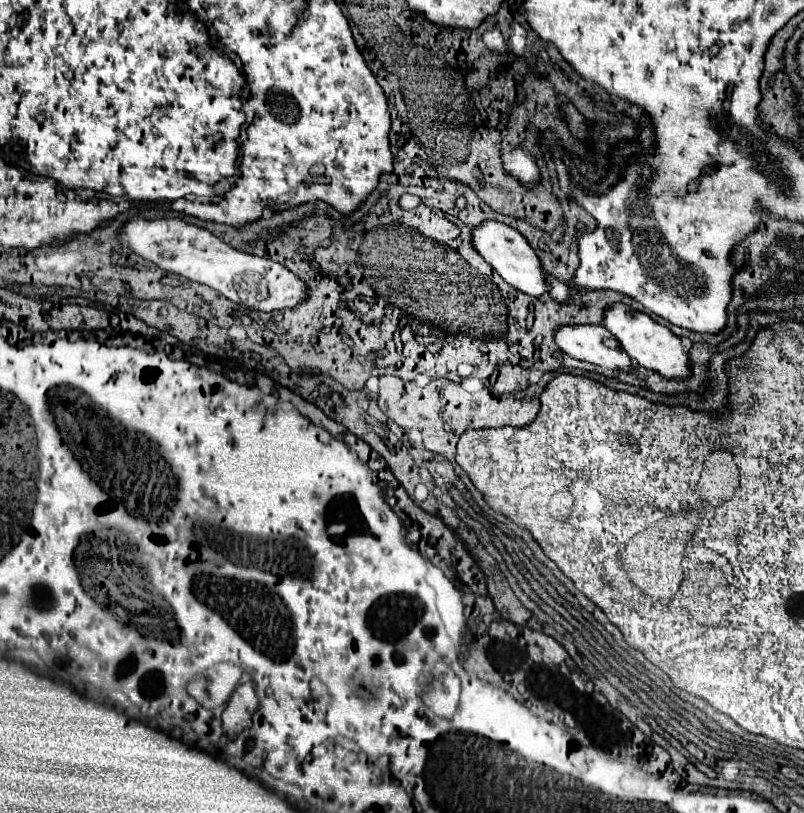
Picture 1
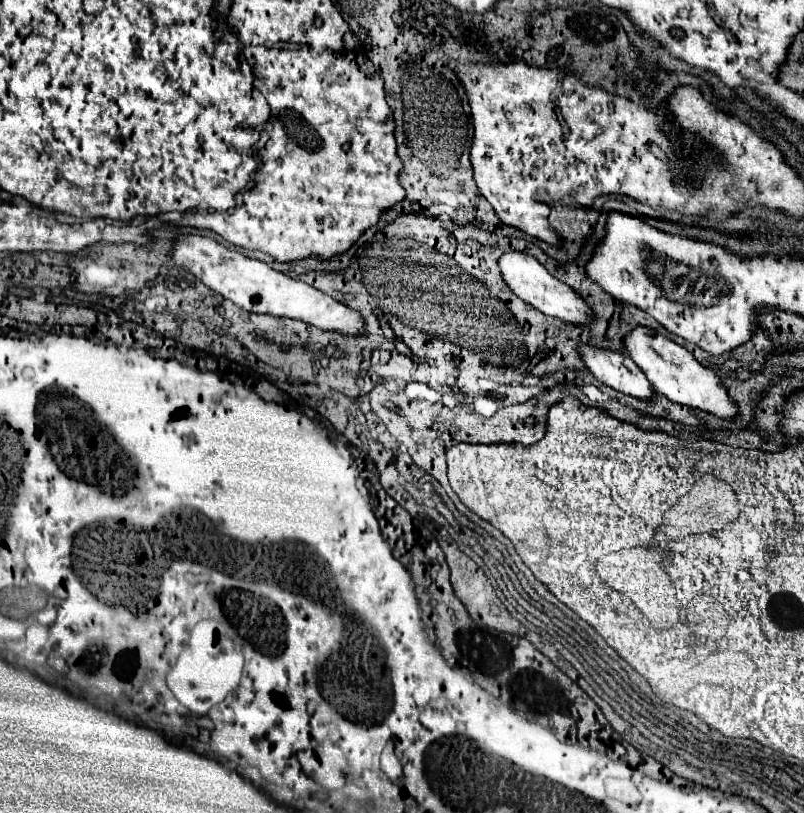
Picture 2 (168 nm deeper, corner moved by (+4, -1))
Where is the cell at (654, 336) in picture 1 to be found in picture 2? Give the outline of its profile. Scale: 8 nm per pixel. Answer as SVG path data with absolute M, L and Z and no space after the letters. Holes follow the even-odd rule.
M637 327L625 337L625 351L637 363L637 367L645 373L645 377L655 387L655 391L665 395L669 401L695 407L719 419L733 419L739 413L739 407L729 397L729 391L723 385L723 379L715 371L703 367L685 347L677 345L675 341L663 335L649 333L645 327Z

